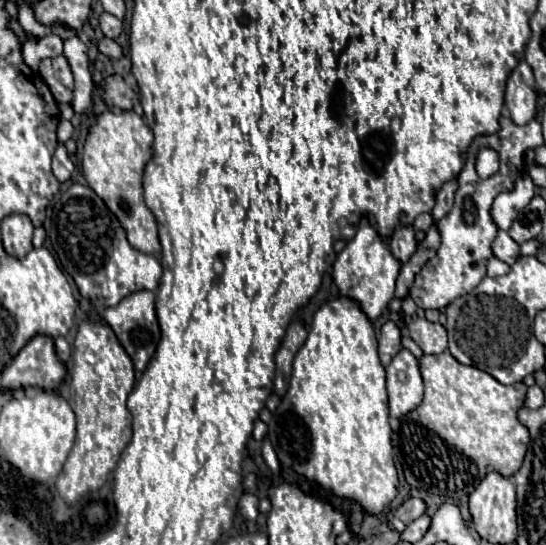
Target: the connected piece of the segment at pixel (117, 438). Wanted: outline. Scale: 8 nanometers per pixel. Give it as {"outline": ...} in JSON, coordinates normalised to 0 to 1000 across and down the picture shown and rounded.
{"outline":[[[156,585],[145,596],[134,642],[126,703],[108,710],[110,725],[123,730],[141,761],[137,817],[104,875],[104,901],[119,923],[137,923],[148,908],[189,894],[211,861],[218,835],[240,809],[240,758],[229,736],[247,706],[244,662],[203,600]]]}

